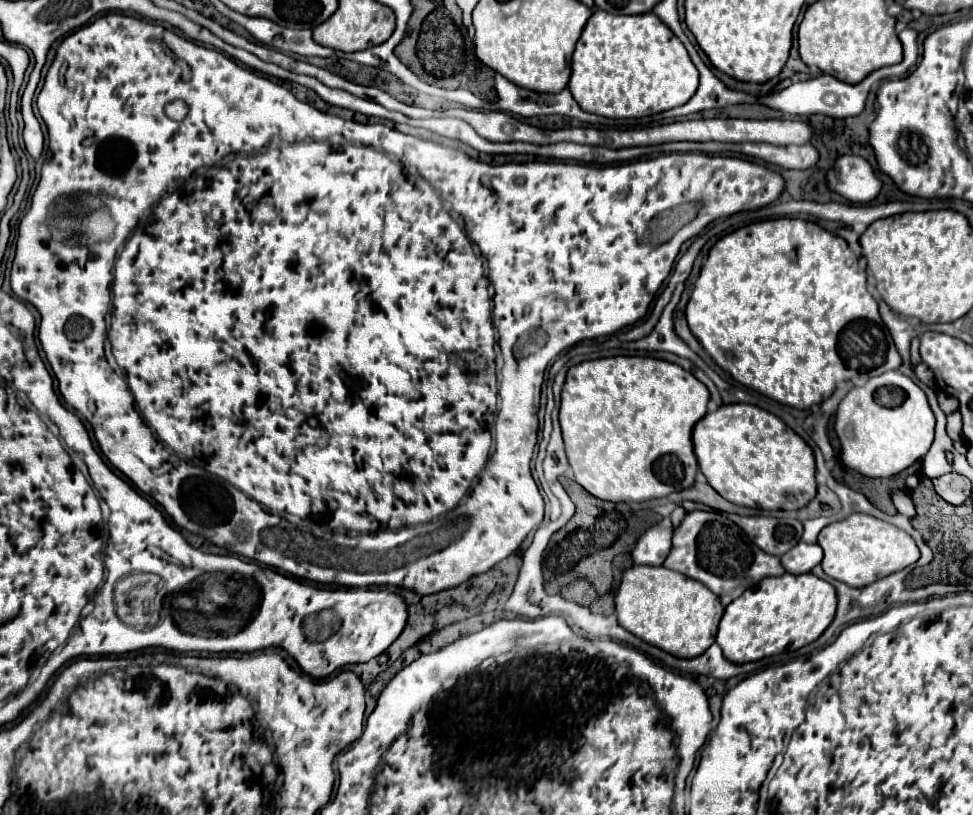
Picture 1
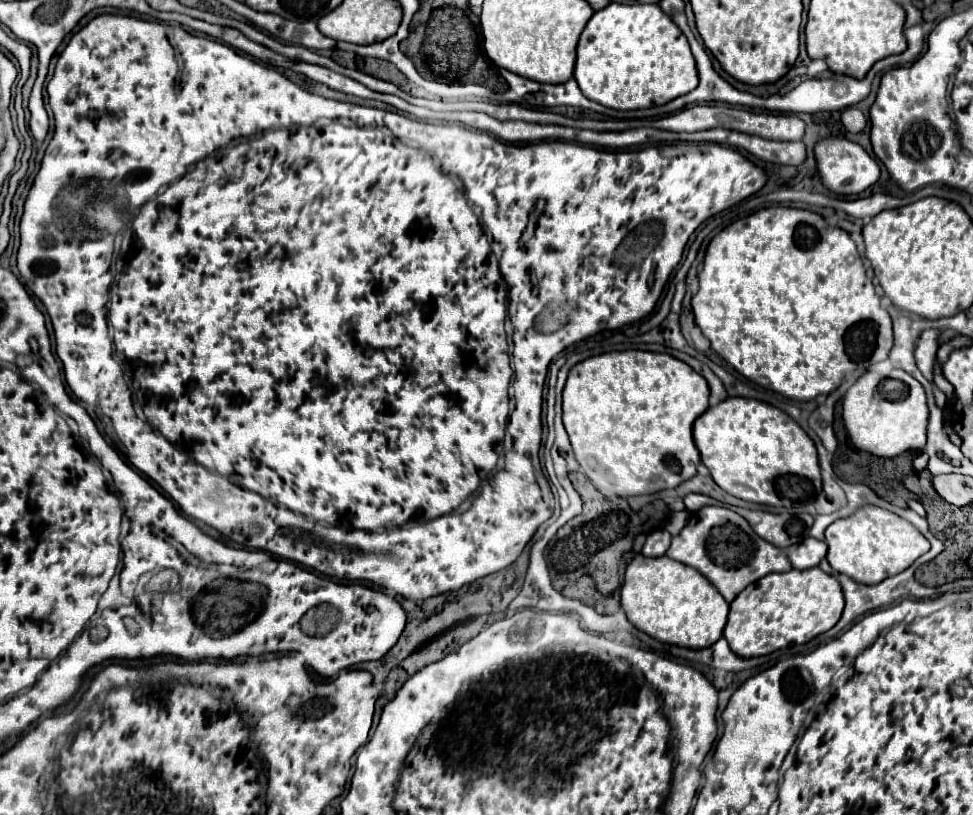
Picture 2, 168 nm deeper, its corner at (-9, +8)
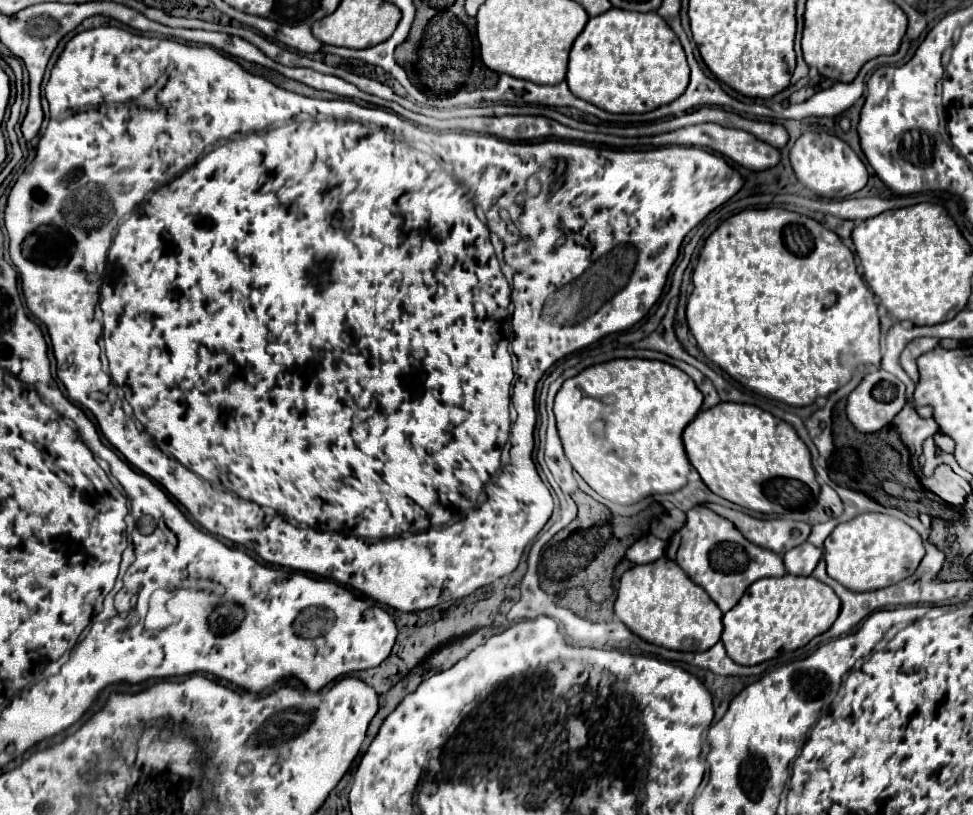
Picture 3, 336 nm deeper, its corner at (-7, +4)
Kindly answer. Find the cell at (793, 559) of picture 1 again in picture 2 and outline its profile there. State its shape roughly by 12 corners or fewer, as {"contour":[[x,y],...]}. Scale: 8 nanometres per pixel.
{"contour":[[808,536],[788,548],[798,570],[818,566],[826,556],[826,542]]}

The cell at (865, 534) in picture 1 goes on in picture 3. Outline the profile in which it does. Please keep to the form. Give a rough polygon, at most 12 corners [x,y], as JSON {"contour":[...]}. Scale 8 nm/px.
{"contour":[[860,514],[824,542],[828,576],[854,592],[912,576],[920,534]]}

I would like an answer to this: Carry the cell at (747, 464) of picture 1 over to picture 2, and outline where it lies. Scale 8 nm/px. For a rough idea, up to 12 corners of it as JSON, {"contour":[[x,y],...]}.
{"contour":[[726,398],[694,442],[728,494],[790,508],[822,492],[812,438],[780,408]]}

